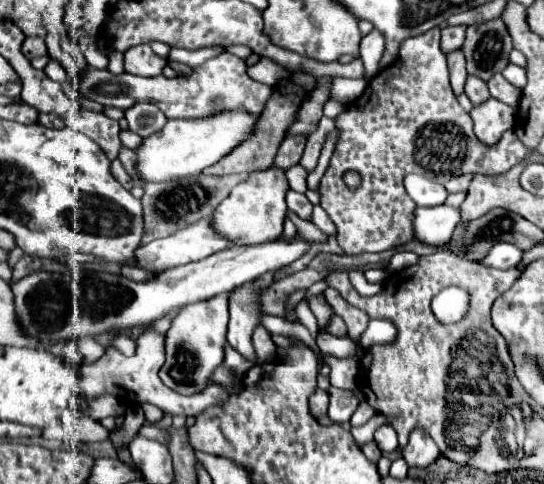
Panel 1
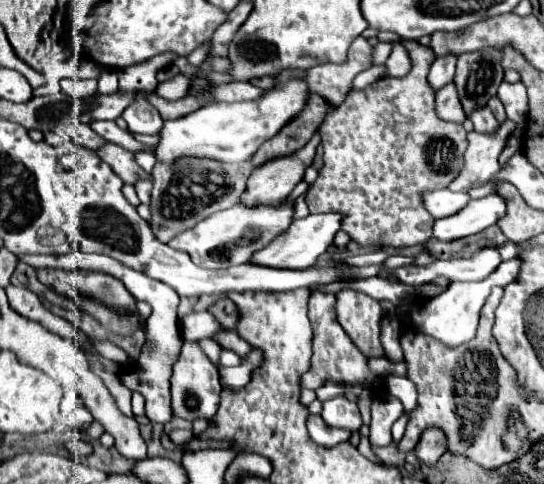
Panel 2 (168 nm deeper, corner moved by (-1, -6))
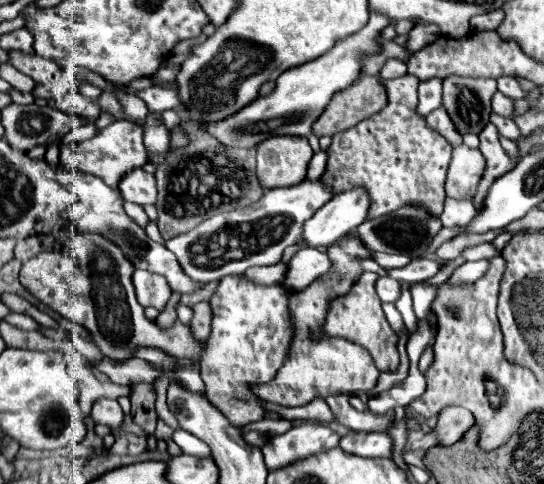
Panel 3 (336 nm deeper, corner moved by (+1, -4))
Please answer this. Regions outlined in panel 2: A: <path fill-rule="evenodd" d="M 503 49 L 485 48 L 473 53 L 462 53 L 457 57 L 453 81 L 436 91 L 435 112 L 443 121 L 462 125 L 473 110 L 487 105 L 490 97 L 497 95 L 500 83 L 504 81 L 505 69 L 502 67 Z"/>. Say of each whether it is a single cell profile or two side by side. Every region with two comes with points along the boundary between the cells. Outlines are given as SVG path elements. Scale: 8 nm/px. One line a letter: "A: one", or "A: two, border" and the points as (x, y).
A: two, border (453, 80), (454, 87), (458, 93), (458, 99), (461, 102), (466, 117)

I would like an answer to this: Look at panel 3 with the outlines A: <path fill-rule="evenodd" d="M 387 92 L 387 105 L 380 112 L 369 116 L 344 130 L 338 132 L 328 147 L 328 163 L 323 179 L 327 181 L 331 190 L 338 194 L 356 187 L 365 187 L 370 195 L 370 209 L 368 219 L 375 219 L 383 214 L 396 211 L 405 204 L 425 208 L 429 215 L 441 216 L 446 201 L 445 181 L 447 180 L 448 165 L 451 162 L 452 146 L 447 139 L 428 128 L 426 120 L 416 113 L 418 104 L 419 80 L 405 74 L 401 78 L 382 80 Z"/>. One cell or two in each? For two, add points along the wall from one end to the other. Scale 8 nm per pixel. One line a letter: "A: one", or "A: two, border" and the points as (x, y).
A: one

